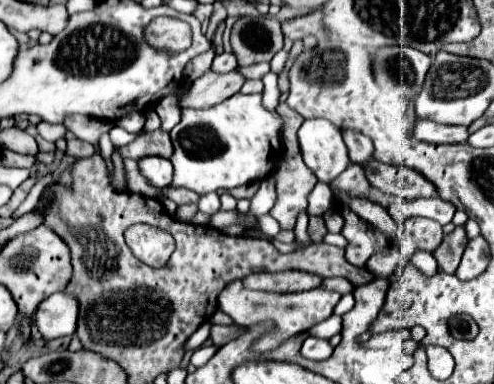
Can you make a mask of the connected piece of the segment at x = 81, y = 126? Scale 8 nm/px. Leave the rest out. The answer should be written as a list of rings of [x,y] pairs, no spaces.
[[[67,115],[63,119],[63,125],[67,127],[67,131],[71,131],[75,137],[83,139],[83,141],[97,141],[101,137],[103,131],[109,131],[113,127],[113,123],[109,121],[101,121],[95,117],[87,117],[87,115]]]

